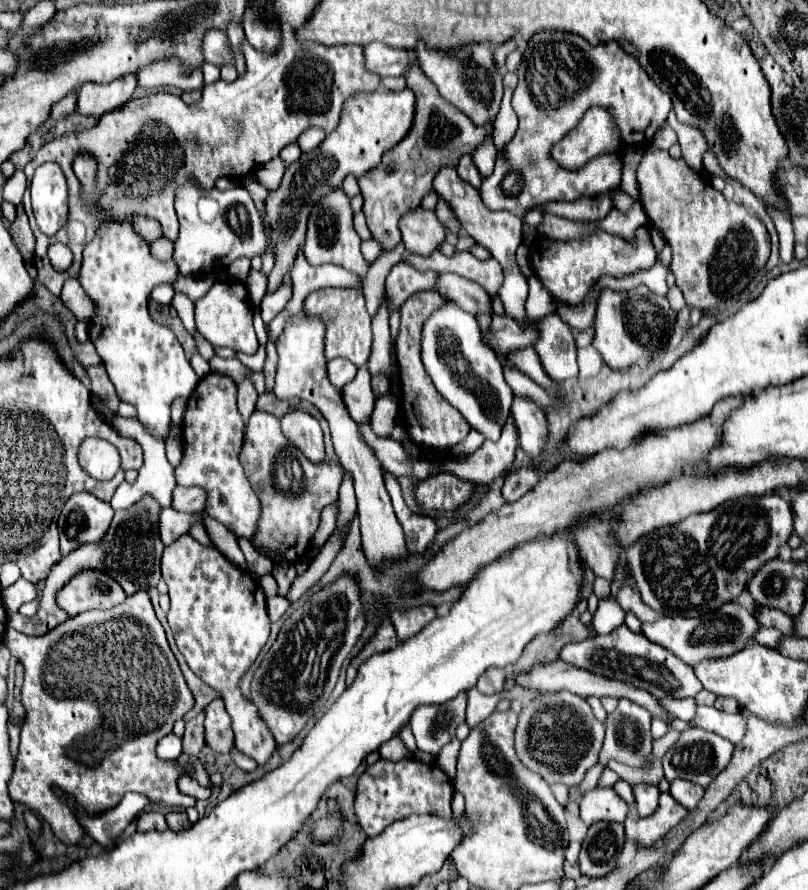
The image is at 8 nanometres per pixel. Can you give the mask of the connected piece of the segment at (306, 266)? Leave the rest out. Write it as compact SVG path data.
M303 252L297 254L297 260L293 262L291 270L291 286L293 286L293 296L289 304L269 323L269 337L274 340L280 336L285 327L287 318L294 316L301 310L303 300L309 292L317 288L327 288L327 286L339 286L339 288L361 288L363 278L357 276L355 272L349 272L341 266L335 264L323 264L323 266L311 266Z

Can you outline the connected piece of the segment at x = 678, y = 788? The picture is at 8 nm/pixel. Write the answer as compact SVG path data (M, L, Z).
M673 780L669 792L687 810L693 810L701 802L701 798L705 794L705 788L699 786L699 784L689 784L689 780Z

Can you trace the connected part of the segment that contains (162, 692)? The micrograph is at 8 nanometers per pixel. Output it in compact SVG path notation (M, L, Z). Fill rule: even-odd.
M141 590L109 610L77 614L45 636L25 636L17 630L7 630L5 646L25 666L23 706L27 710L15 772L9 780L9 794L15 802L25 804L31 812L47 820L61 842L79 844L85 830L77 824L73 808L53 792L53 786L61 788L65 796L73 796L89 816L115 808L125 792L143 794L151 804L159 806L195 806L195 798L181 794L175 784L175 776L191 772L193 764L177 764L171 760L165 762L169 768L163 768L163 760L155 754L157 742L171 732L175 720L181 720L193 708L193 696L169 650L165 630L155 616L147 592ZM107 742L115 744L109 748Z

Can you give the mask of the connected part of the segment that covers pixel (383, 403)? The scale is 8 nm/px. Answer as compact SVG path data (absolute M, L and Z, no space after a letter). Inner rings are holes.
M393 392L379 396L375 400L375 408L373 408L373 422L371 422L373 432L379 436L389 436L395 416L397 416L397 400L395 400Z

